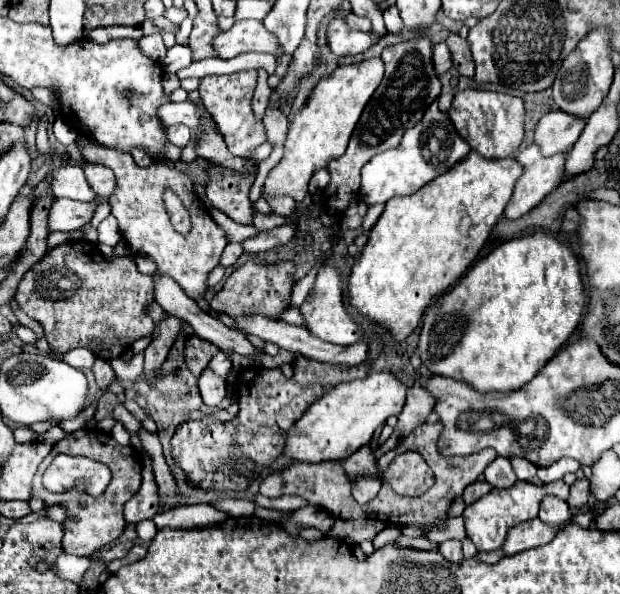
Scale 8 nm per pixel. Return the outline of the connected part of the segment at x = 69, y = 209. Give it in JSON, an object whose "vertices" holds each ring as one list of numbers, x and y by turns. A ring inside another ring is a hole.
{"vertices":[[55,198,51,210,47,228,49,232,73,232,83,228,91,216,95,214,97,204,95,202,77,202,69,198]]}

